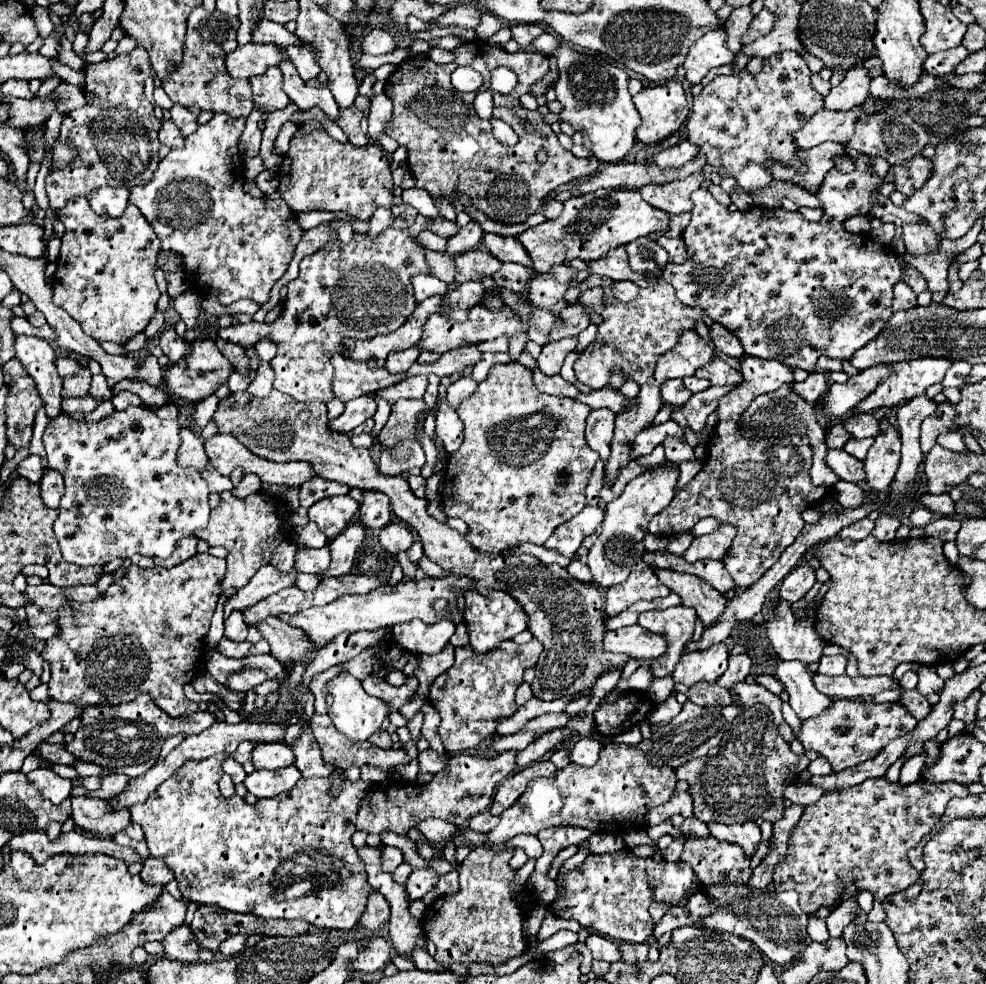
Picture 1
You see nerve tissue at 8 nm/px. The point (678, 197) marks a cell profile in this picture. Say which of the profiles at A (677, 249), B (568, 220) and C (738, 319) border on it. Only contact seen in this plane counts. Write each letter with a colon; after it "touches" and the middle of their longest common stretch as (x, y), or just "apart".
A: apart
B: touches (659, 208)
C: touches (691, 199)

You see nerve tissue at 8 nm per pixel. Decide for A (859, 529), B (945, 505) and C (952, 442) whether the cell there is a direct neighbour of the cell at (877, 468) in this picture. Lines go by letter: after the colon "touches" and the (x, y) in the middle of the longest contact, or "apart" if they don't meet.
A: apart
B: apart
C: apart

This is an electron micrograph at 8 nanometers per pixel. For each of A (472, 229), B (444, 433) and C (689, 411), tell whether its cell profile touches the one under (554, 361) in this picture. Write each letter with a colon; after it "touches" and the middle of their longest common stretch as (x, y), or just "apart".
A: apart
B: apart
C: apart

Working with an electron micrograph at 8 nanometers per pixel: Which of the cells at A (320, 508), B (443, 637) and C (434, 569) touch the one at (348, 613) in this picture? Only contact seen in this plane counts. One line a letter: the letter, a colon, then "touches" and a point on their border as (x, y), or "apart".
A: apart
B: touches (423, 621)
C: touches (438, 577)

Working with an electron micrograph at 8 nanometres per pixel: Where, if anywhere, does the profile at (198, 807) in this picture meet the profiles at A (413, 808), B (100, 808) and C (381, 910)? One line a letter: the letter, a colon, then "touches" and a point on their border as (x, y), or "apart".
A: touches (359, 808)
B: touches (129, 816)
C: touches (365, 907)

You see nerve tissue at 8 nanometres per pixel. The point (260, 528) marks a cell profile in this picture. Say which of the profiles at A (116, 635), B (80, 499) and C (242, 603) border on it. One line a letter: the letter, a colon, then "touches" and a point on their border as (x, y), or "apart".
A: touches (224, 574)
B: touches (204, 526)
C: touches (253, 575)

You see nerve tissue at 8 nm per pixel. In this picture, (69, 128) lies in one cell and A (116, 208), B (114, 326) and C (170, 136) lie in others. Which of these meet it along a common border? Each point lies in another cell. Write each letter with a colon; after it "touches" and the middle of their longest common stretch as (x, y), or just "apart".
A: touches (107, 185)
B: touches (71, 199)
C: touches (158, 133)

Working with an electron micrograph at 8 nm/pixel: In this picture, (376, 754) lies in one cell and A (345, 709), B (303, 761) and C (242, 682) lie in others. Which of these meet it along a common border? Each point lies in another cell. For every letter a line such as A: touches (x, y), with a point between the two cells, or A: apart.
A: touches (343, 733)
B: touches (319, 747)
C: apart

